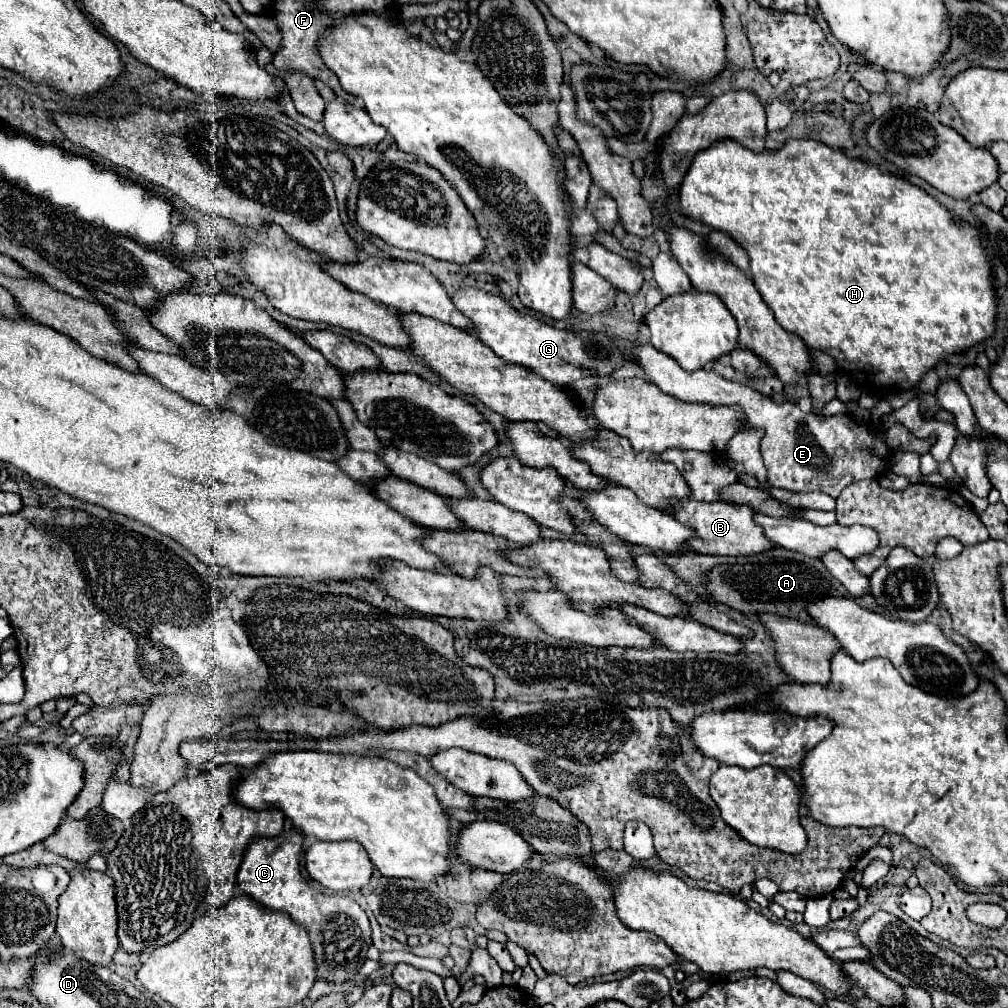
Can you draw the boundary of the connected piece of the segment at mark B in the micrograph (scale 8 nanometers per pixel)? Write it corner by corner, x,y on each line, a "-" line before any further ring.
685,499
673,507
671,515
695,531
695,537
689,541
689,547
697,553
743,557
743,555
757,555
757,553
763,553
763,551
769,551
775,547
765,537
761,525
757,525
753,521
757,511
753,511
749,505
731,505
725,501
705,503
705,501

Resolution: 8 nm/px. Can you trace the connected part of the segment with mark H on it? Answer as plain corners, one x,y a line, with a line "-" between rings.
789,139
783,149
753,153
739,145
737,141
717,141
709,149
699,151
679,187
681,213
693,219
701,219
713,229
729,233
737,243
745,247
751,259
753,281
763,301
775,313
777,323
795,335
799,335
809,347
831,355
837,369
847,375
857,375
861,383
873,383
875,387
899,387
915,389
929,369
935,369
947,355
961,353
995,333
997,321
997,297
993,287
993,261
981,247
981,233
967,221
957,219
945,205
935,201
921,187
909,181
883,173
879,167
869,165
861,159
853,159
839,149
829,149
819,141
809,139

